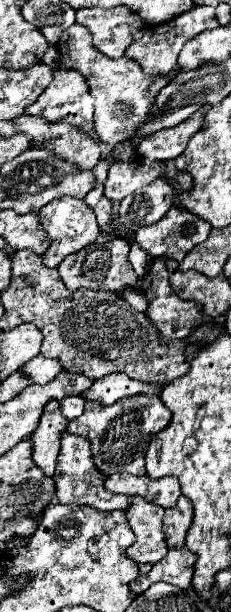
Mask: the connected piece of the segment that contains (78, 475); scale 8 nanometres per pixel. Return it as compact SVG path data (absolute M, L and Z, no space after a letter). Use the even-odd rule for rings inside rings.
M63 431L61 437L61 453L55 467L55 485L57 485L57 499L61 505L87 505L99 511L113 511L113 509L127 509L127 495L115 495L103 487L103 475L95 471L95 463L91 459L89 445L83 437L75 437Z

